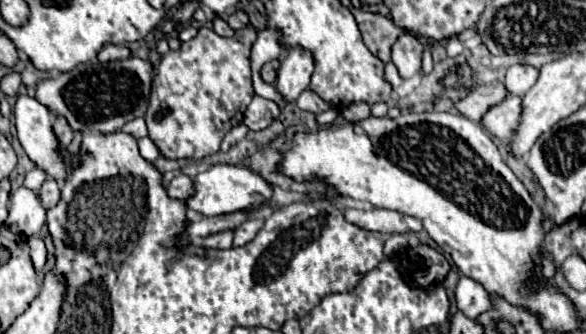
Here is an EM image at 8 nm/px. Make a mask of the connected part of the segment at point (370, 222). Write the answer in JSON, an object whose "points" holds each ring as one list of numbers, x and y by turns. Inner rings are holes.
{"points":[[343,208,343,216,353,222,359,228,371,230,371,232,381,232,381,234,393,234,393,232,419,232,421,220,385,210,385,208,373,208,369,212,357,210,357,208]]}

